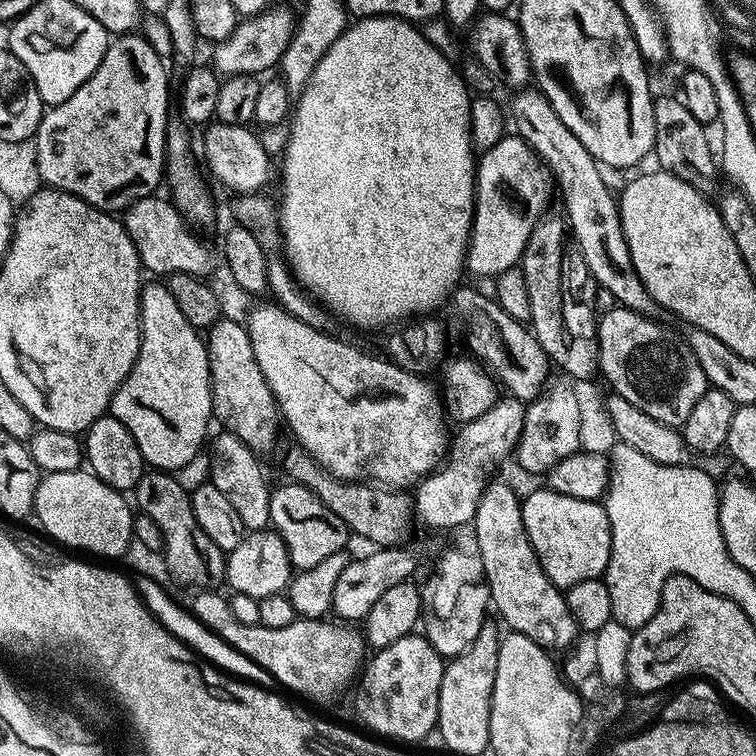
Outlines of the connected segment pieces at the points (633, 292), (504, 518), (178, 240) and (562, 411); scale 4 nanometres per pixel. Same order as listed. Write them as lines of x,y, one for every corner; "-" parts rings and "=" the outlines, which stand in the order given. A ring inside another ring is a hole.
533,90
518,93
512,102
512,108
516,114
516,130
520,139
526,141
539,159
541,156
548,163
549,170
560,183
567,227
574,237
575,247
582,250
586,266
592,271
597,285
610,290
619,307
655,317
658,312
657,302
634,270
628,243
620,225
620,209
614,199
614,192
612,196
603,174
600,173
601,165
592,157
590,150
586,150
586,146
582,146
582,142
574,138
566,122
558,118
554,106
550,106
543,92
=
494,479
486,484
478,502
474,548
484,567
484,577
488,579
490,604
495,611
496,608
500,611
511,631
529,636
545,650
566,650
577,642
578,625
570,614
565,593
555,588
542,570
540,559
524,529
521,507
521,497
516,497
515,490
=
153,194
134,202
123,209
122,223
130,234
138,254
140,263
145,269
157,272
157,277
165,277
174,272
185,272
191,276
207,277
216,256
191,232
189,221
174,207
171,199
=
571,383
554,385
545,396
537,395
526,409
524,424
518,429
514,445
514,459
526,471
547,473
562,458
581,451
578,405

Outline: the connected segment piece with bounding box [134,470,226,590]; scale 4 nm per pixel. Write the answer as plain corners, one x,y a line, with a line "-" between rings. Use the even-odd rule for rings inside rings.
148,470
145,471
143,478
139,480
134,489
134,497
136,496
135,507
141,513
150,518
154,518
154,522
158,522
158,526
164,535
164,560
168,564
168,570
171,579
174,581
181,580
184,584
190,584
193,588
202,590
216,590
225,583
226,580
226,556
220,551
218,546
214,546
214,542
210,542
210,538
198,526
198,522
194,518
194,510
192,509
192,497
189,489
183,488
178,481
175,480
175,475
169,474
164,470

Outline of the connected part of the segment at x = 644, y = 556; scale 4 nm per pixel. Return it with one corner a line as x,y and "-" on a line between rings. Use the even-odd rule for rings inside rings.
617,442
610,451
610,479
606,489
606,507
608,509
608,521
612,527
612,553
606,573
606,583
610,590
610,606
612,607
612,619
617,620
622,626
629,630
641,628
656,613
660,607
660,591
662,586
667,582
668,577
676,575
674,568
680,568
680,564
692,564
696,568
696,576
708,576
708,572
716,572
716,568
724,568
724,564
734,563
730,554
724,556
726,542
723,541
722,530
719,526
719,504
718,484
711,480
706,473
700,468
685,465
662,465
652,461
646,454
639,453
638,450
630,445

